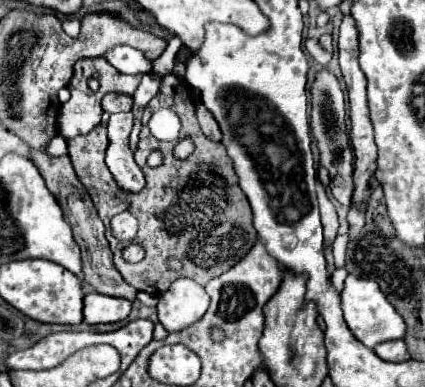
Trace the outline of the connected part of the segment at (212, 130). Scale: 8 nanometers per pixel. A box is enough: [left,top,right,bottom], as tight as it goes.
[197,103,221,141]

